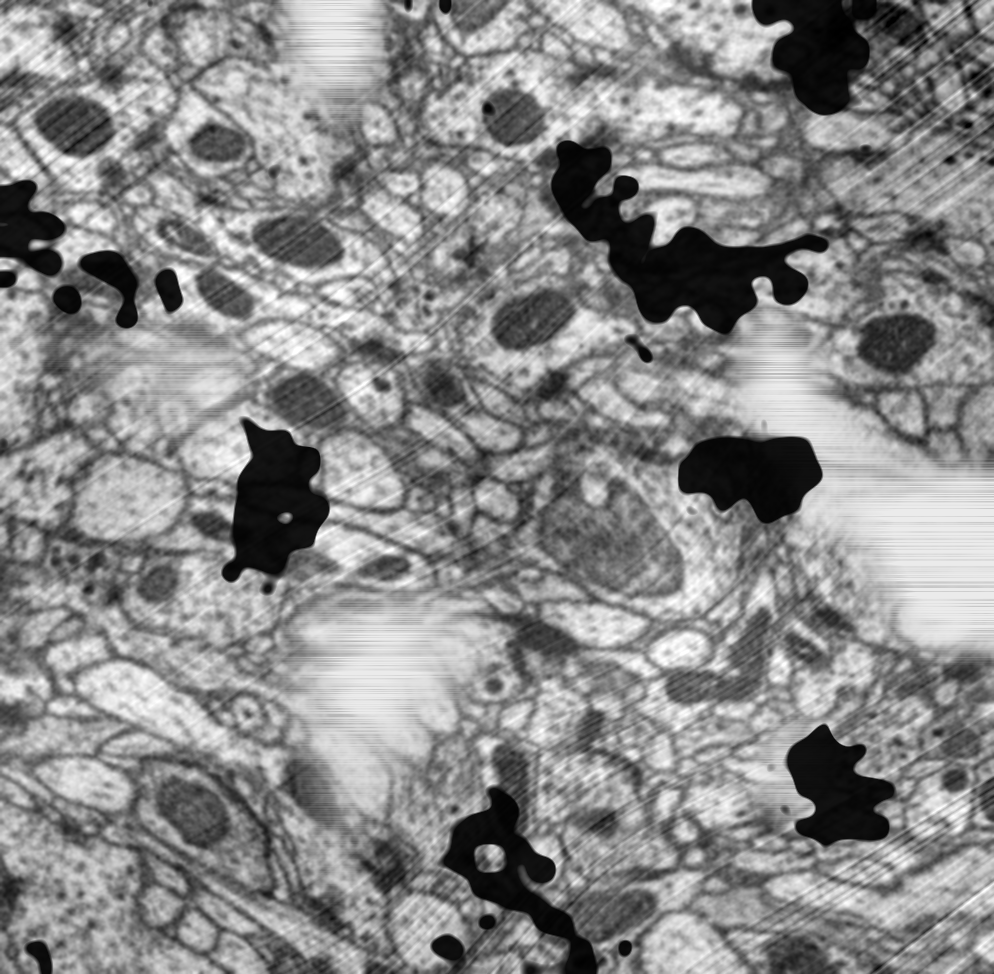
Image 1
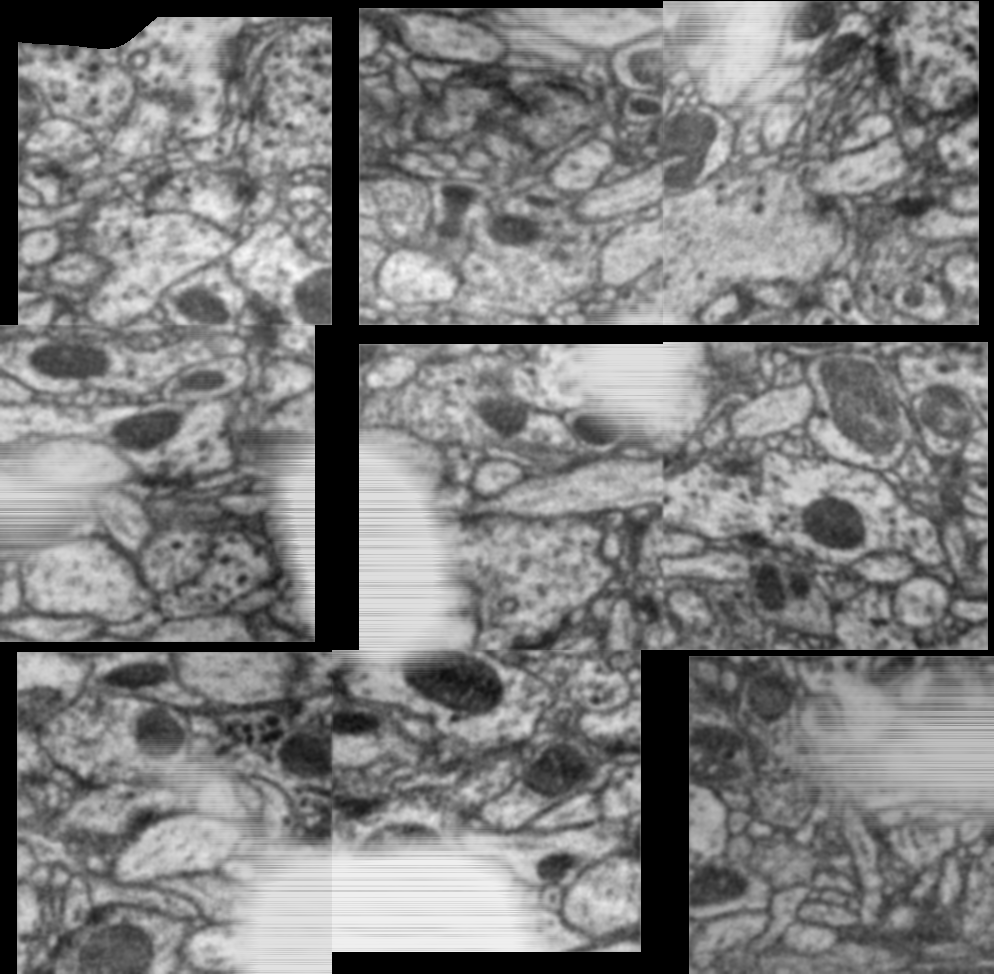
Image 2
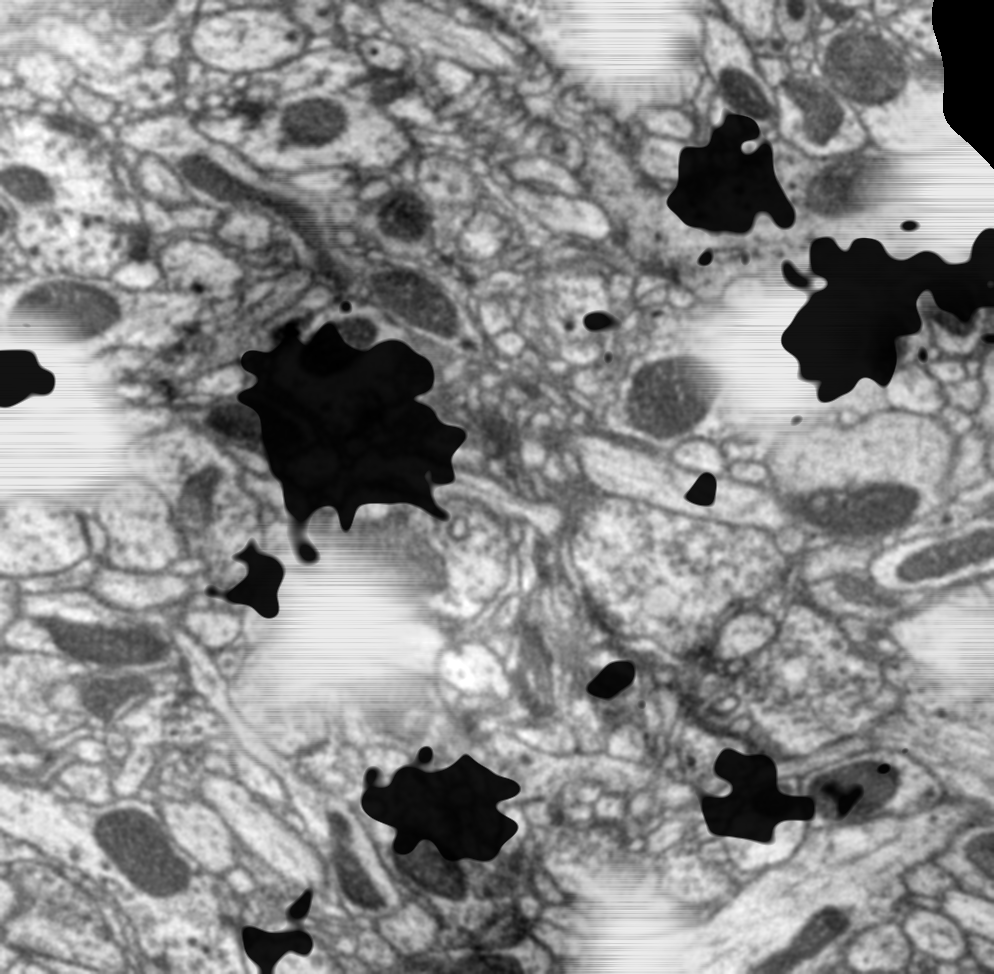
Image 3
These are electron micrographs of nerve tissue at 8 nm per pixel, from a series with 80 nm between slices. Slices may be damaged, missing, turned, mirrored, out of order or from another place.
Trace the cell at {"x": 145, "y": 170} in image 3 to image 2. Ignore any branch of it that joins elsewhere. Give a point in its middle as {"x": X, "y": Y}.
{"x": 39, "y": 247}

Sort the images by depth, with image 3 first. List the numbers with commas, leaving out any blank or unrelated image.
3, 1, 2

